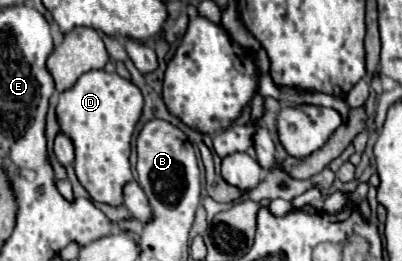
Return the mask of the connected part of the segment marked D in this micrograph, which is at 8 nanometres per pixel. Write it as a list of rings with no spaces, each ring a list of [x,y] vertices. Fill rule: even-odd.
[[[90,70],[82,74],[70,90],[60,94],[56,106],[60,128],[76,146],[76,176],[94,202],[112,206],[122,204],[122,188],[128,180],[132,180],[128,160],[130,140],[140,120],[142,106],[144,98],[130,80],[120,78],[116,72],[108,74],[104,70]]]

